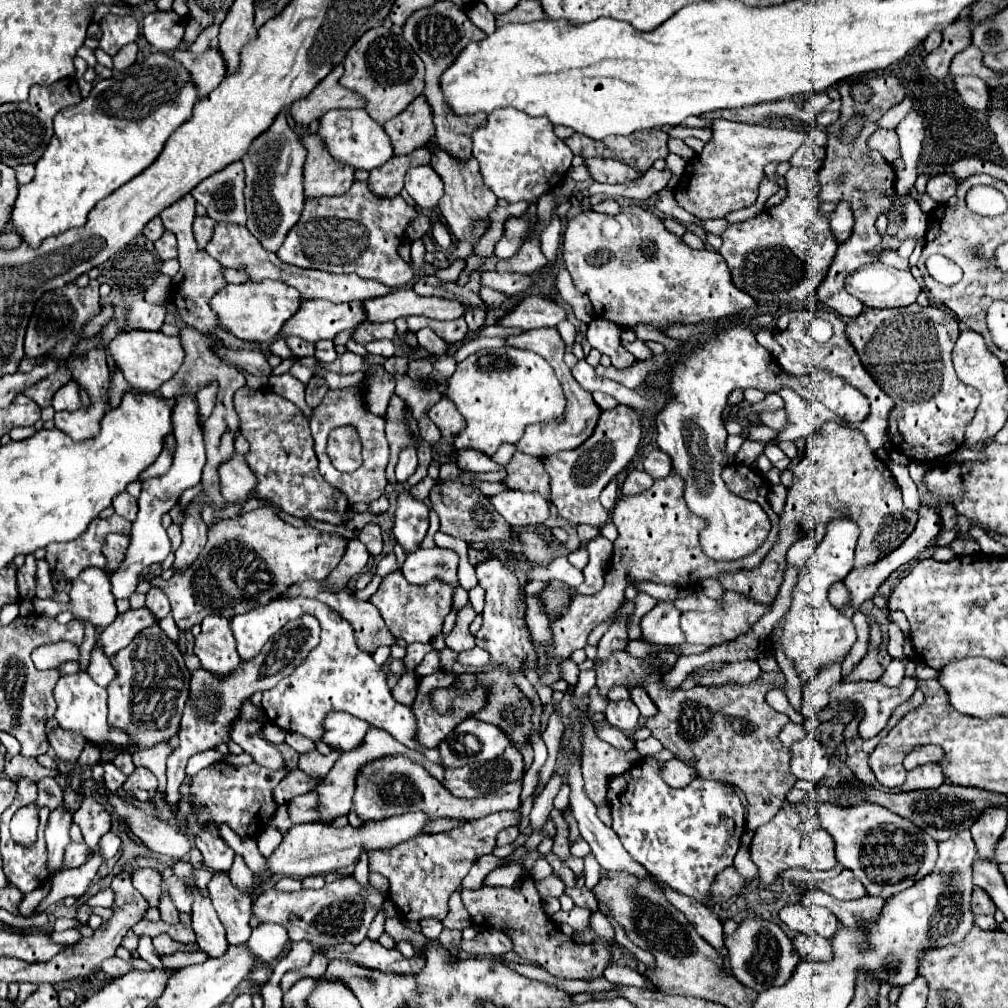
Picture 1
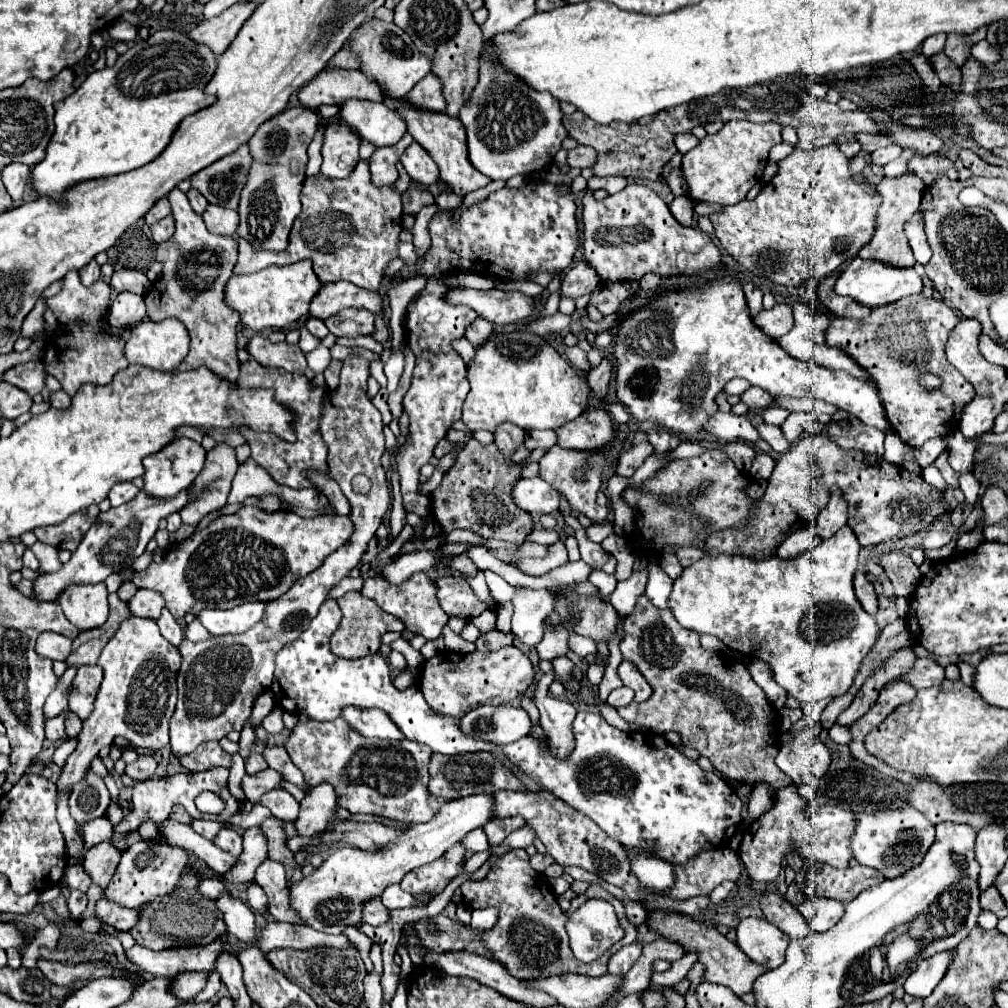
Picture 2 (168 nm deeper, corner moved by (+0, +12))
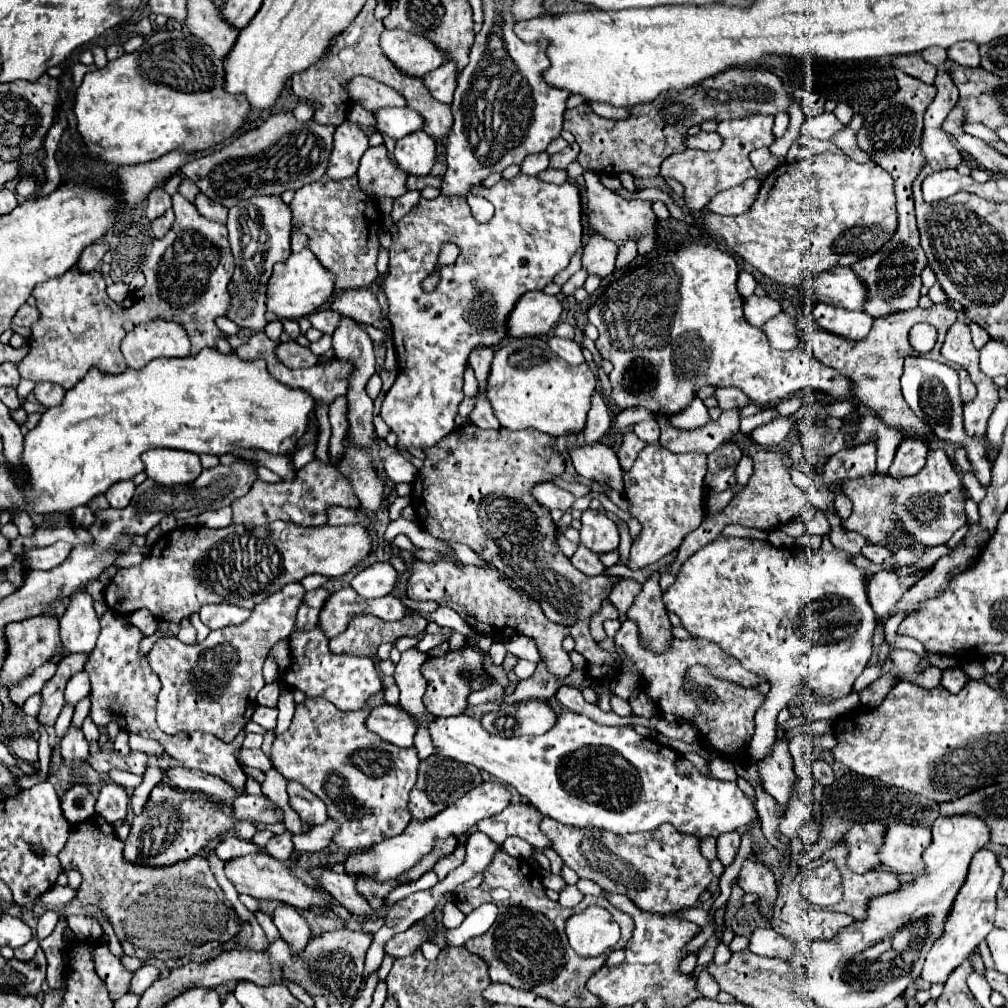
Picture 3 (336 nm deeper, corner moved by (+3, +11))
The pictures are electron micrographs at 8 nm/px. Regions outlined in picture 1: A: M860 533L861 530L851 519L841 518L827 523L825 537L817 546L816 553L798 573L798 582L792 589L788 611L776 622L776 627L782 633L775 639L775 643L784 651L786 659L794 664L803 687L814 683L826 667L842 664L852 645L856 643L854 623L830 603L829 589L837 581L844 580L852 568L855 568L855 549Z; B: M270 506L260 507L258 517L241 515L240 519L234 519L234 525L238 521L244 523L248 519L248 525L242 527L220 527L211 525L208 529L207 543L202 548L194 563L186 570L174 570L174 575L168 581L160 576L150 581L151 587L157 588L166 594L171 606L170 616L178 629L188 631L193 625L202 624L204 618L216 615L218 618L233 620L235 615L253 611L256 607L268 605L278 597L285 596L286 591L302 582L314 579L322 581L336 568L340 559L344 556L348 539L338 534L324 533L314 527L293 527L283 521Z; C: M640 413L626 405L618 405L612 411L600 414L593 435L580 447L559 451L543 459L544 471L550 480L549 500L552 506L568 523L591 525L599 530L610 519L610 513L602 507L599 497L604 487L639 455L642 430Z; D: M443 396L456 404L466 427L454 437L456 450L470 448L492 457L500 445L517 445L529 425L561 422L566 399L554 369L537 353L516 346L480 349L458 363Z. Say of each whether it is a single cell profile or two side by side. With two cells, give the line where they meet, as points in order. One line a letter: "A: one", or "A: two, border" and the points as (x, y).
A: one
B: one
C: one
D: one

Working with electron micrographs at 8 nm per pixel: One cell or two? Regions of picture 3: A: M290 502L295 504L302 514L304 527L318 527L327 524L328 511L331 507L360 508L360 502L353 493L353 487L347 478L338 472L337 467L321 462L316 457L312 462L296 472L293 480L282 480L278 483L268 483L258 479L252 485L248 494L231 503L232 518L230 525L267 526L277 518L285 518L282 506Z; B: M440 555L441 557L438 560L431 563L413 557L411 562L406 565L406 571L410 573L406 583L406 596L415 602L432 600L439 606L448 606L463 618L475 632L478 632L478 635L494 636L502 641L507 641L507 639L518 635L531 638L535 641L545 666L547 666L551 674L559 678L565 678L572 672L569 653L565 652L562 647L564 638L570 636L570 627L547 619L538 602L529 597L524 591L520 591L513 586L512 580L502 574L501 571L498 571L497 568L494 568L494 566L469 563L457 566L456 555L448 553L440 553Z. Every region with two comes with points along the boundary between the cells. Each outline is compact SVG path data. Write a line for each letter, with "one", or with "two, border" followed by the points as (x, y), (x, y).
A: one
B: one

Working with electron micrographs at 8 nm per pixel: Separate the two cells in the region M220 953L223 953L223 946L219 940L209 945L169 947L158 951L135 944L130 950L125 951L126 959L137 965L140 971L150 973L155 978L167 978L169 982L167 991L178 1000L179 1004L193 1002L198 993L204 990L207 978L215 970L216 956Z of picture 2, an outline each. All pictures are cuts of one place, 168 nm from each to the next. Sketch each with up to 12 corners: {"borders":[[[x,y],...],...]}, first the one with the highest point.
{"borders":[[[135,944],[130,963],[155,978],[215,970],[223,953],[209,945],[158,951]],[[213,970],[182,971],[168,977],[179,1004],[193,1002]]]}

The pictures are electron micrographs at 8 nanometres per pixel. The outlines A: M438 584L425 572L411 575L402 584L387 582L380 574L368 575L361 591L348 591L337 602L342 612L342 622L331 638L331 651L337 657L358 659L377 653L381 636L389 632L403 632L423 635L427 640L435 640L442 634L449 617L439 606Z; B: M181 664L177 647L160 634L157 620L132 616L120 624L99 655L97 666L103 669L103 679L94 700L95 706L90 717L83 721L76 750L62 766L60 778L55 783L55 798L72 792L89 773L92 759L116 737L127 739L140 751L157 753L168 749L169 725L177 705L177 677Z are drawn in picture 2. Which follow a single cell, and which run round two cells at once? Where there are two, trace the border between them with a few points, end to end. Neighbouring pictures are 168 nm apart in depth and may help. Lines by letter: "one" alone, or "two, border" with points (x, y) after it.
A: two, border (361, 591), (382, 609), (395, 616), (404, 625), (405, 629)
B: one

